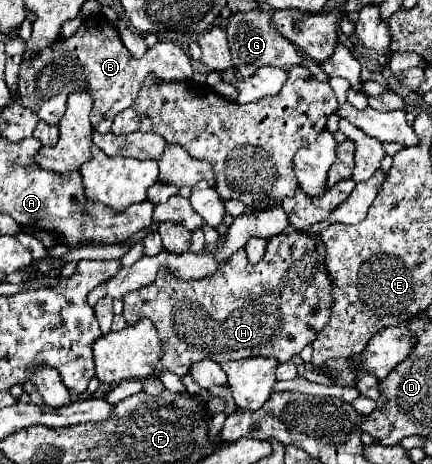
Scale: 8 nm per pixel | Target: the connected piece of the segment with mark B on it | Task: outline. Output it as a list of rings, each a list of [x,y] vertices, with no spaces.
[[[86,18],[84,24],[78,28],[78,32],[70,38],[58,38],[54,44],[50,44],[50,48],[44,48],[42,52],[38,52],[38,56],[34,56],[34,60],[26,60],[26,64],[20,66],[20,74],[18,74],[18,98],[20,104],[24,108],[30,108],[34,114],[38,114],[40,120],[44,120],[46,124],[58,124],[60,118],[64,116],[66,110],[66,98],[70,92],[80,90],[80,88],[90,88],[90,94],[94,98],[94,108],[92,108],[92,128],[98,132],[110,132],[112,120],[118,112],[126,110],[138,96],[140,86],[144,84],[144,80],[154,74],[162,80],[190,80],[192,78],[192,66],[190,66],[190,58],[186,56],[186,52],[172,44],[172,42],[158,42],[154,44],[140,60],[132,58],[130,52],[122,46],[118,32],[104,20],[104,18]]]

